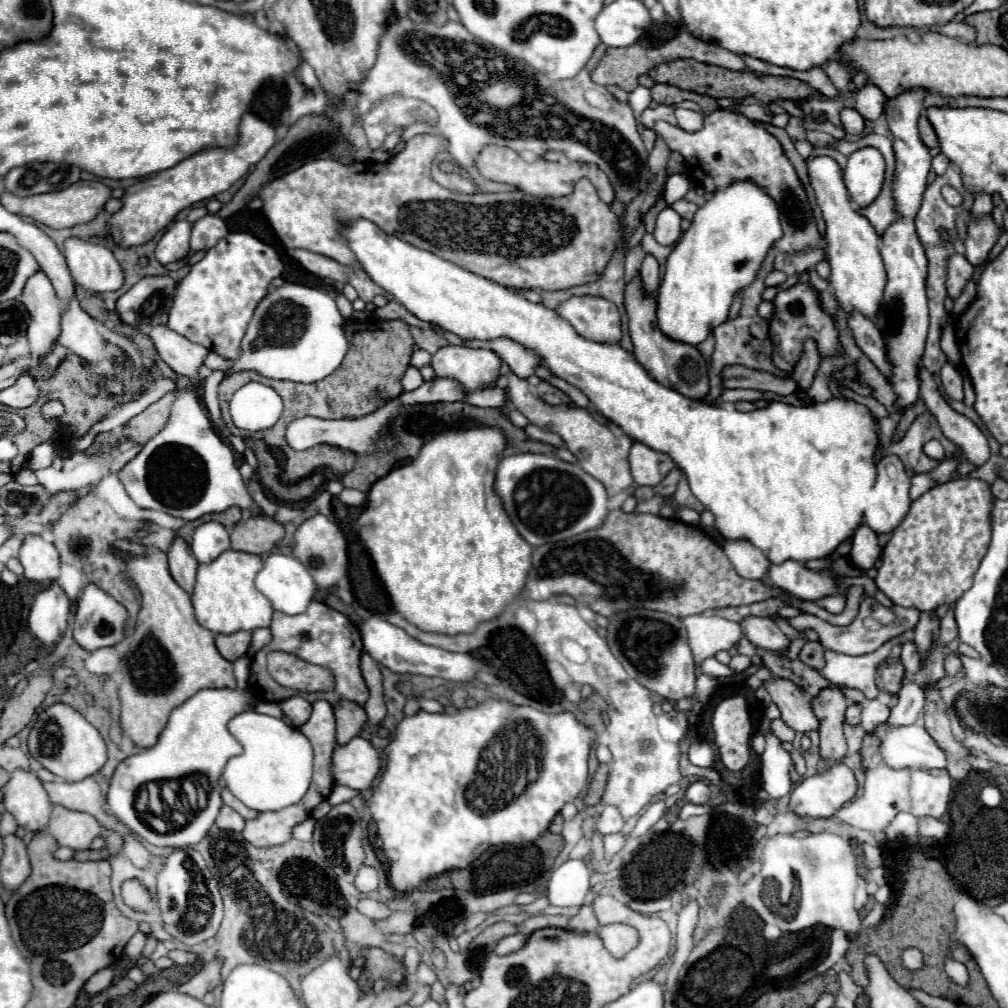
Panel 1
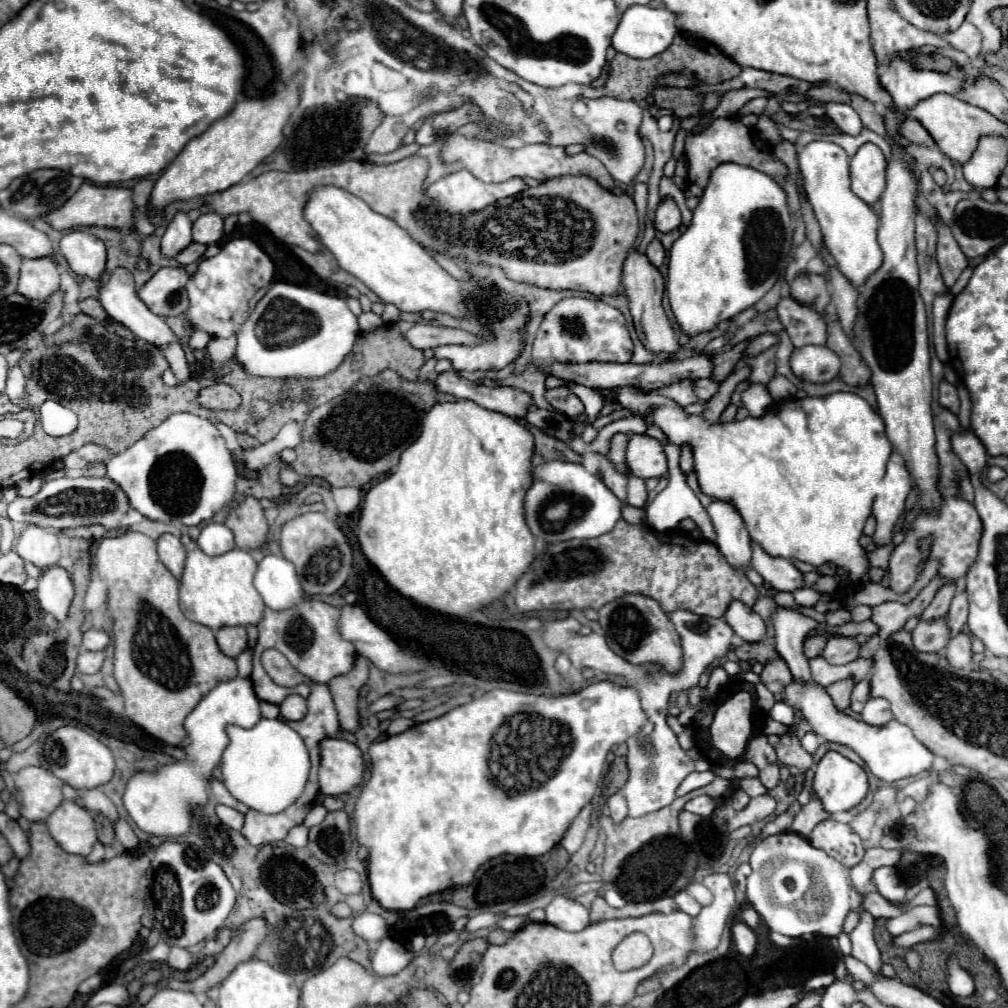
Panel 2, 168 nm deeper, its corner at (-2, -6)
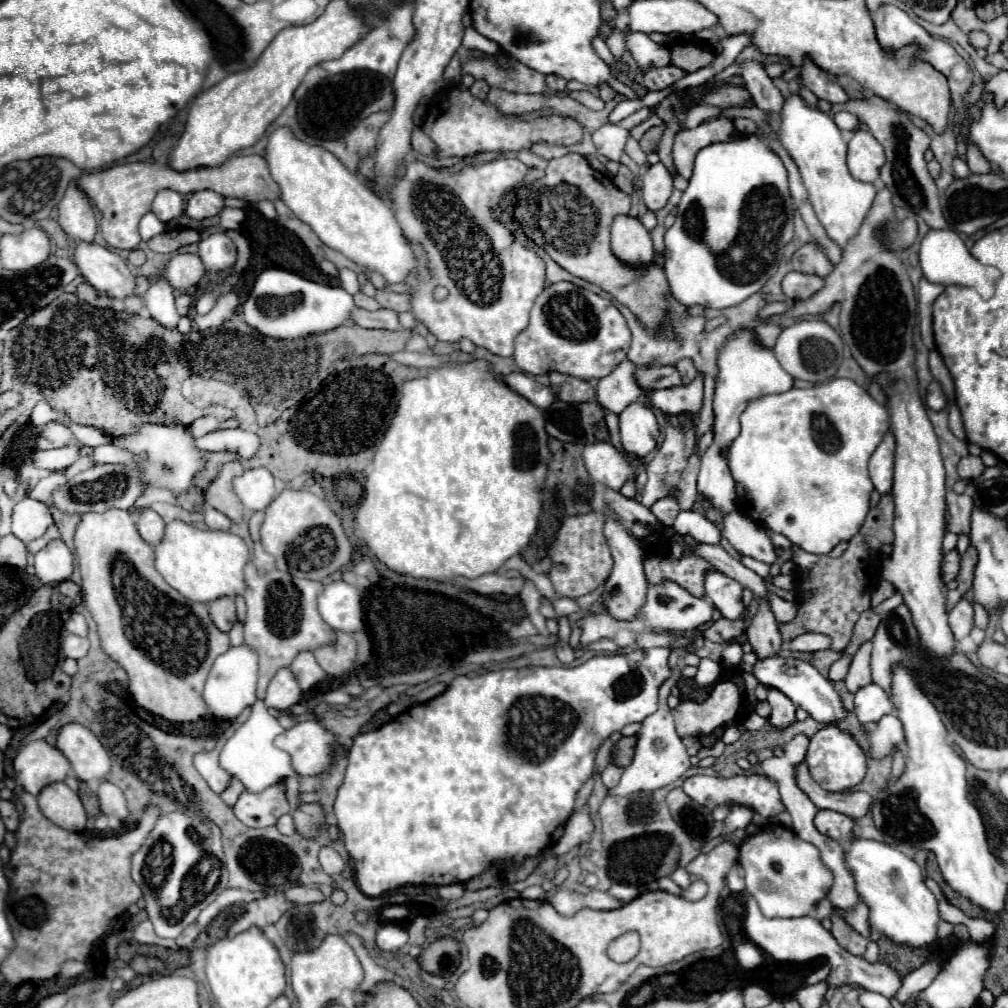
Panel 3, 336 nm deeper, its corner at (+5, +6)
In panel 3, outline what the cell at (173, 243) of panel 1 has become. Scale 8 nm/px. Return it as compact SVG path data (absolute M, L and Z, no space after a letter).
M164 189L156 195L152 203L152 213L162 221L162 223L172 223L184 213L184 199L180 193Z

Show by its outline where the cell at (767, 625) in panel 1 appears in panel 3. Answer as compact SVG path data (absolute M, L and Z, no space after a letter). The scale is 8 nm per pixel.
M714 571L706 575L706 597L712 605L726 617L726 619L742 619L744 603L742 603L742 589L740 583L730 579L728 575Z

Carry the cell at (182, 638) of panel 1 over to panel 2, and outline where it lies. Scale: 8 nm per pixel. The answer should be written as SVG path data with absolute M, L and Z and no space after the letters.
M125 531L121 535L113 535L113 537L103 537L101 541L97 541L95 549L93 549L93 571L97 577L101 577L101 581L107 585L107 611L111 615L111 621L113 621L113 665L115 665L115 679L119 683L119 689L125 697L125 717L135 723L137 727L145 729L149 735L165 741L167 745L181 745L187 737L187 731L183 727L183 721L185 717L195 709L195 705L221 681L227 681L227 679L233 679L237 675L237 665L235 665L235 659L233 657L227 657L221 653L217 641L215 641L215 633L213 629L205 627L205 625L199 625L199 623L191 623L181 611L179 611L179 581L167 571L167 567L163 567L163 563L159 561L157 557L157 551L155 551L155 541L149 539L147 535L143 533L135 533L135 531Z

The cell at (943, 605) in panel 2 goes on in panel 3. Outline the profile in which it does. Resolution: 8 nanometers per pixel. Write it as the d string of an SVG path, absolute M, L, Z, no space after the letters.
M954 549L942 559L942 579L944 579L944 583L950 583L952 579L956 579L958 569L960 569L960 555Z

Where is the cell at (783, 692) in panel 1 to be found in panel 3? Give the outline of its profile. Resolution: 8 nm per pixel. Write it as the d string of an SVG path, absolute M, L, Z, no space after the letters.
M758 601L758 613L756 617L750 621L750 627L746 629L746 637L756 653L758 659L768 659L778 655L780 647L782 647L782 637L780 637L780 629L778 623L774 619L774 615L770 613L770 609Z

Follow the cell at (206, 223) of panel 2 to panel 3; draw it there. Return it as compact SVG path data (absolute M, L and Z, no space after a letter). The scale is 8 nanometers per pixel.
M206 189L206 191L198 191L198 193L190 195L188 205L186 205L186 215L190 219L202 221L202 219L218 215L222 211L222 207L224 207L224 199L218 193Z

